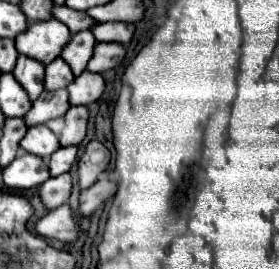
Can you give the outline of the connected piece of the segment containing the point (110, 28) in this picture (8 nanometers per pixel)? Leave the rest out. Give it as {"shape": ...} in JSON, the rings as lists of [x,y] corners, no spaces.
{"shape":[[[96,23],[90,31],[96,37],[96,41],[128,43],[132,39],[134,25],[132,23]]]}

